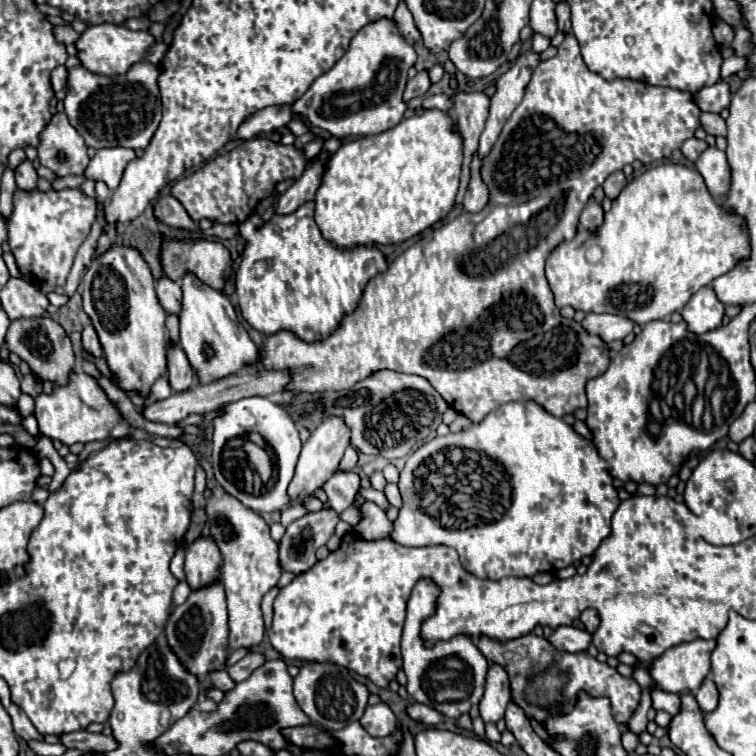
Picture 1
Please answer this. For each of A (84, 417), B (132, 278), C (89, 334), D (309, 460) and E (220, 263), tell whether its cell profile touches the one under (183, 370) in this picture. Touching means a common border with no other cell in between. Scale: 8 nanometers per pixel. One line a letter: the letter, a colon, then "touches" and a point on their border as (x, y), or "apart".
A: apart
B: touches (166, 358)
C: apart
D: apart
E: apart

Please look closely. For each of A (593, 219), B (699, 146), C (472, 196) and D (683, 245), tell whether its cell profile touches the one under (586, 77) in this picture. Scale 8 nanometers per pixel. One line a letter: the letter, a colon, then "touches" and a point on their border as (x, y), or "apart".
A: touches (582, 211)
B: touches (685, 140)
C: touches (486, 186)
D: touches (545, 272)

